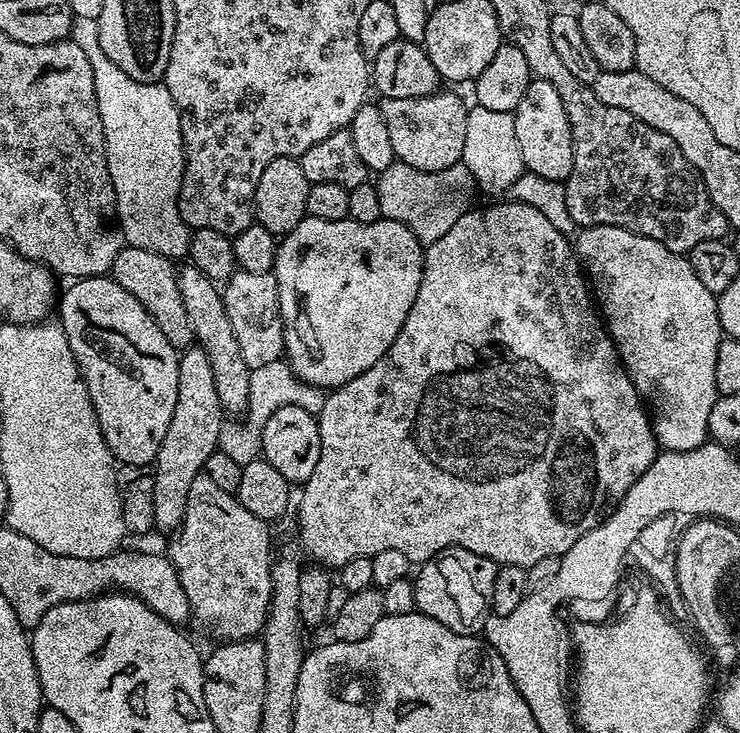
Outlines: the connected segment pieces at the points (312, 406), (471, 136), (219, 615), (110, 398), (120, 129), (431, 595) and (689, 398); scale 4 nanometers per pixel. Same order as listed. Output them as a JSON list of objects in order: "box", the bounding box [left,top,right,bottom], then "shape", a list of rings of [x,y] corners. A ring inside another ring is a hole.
[{"box":[219,358,325,465],"shape":[[[281,358],[269,362],[266,366],[252,369],[250,374],[250,402],[247,413],[239,422],[225,423],[224,428],[220,431],[219,451],[230,454],[230,458],[234,458],[234,462],[242,465],[249,464],[251,460],[255,460],[261,455],[262,430],[266,426],[270,414],[274,414],[274,410],[278,410],[282,406],[300,404],[308,412],[319,414],[324,405],[324,398],[325,393],[321,389],[303,384],[292,373],[287,359]]]},{"box":[461,104,526,193],"shape":[[[477,104],[469,109],[461,163],[468,168],[479,189],[503,193],[526,170],[518,147],[513,118],[513,113],[489,110]]]},{"box":[166,474,274,642],"shape":[[[201,474],[198,478],[194,478],[194,482],[190,485],[190,494],[186,498],[186,514],[184,515],[184,520],[175,533],[174,539],[176,541],[166,549],[166,552],[172,561],[174,570],[178,574],[178,582],[182,586],[182,590],[188,599],[188,611],[191,619],[193,621],[196,619],[216,639],[216,642],[250,640],[259,637],[263,633],[264,623],[268,617],[268,607],[272,601],[272,565],[274,563],[272,536],[268,533],[268,528],[269,525],[265,520],[258,518],[254,514],[250,514],[250,510],[246,510],[246,506],[242,506],[233,493],[222,490],[222,486],[215,484],[209,476]]]},{"box":[58,275,180,466],"shape":[[[111,275],[106,276],[81,276],[68,289],[63,289],[58,300],[58,323],[63,328],[66,338],[70,342],[70,350],[78,362],[78,370],[86,382],[86,390],[90,394],[90,402],[94,406],[94,414],[98,418],[98,426],[102,430],[102,438],[106,438],[106,446],[110,446],[113,456],[120,464],[139,464],[148,466],[153,463],[158,454],[158,446],[162,446],[162,438],[166,438],[166,429],[170,427],[170,418],[174,418],[174,402],[178,402],[178,370],[180,369],[180,357],[178,350],[166,342],[162,330],[158,330],[158,322],[146,314],[142,302],[130,294],[130,290],[122,290],[118,282]]]},{"box":[71,18,190,262],"shape":[[[75,18],[72,21],[71,39],[82,50],[86,50],[86,58],[90,58],[90,66],[94,70],[94,94],[98,102],[98,114],[102,118],[104,145],[108,155],[110,182],[114,186],[116,214],[124,243],[130,248],[154,250],[154,254],[162,254],[176,262],[178,258],[188,255],[188,238],[190,229],[180,217],[178,198],[180,183],[184,173],[184,139],[180,125],[180,111],[176,109],[174,98],[164,83],[147,84],[134,82],[130,74],[118,70],[106,53],[102,50],[102,42],[98,42],[98,26],[94,18]]]},{"box":[412,548,497,636],"shape":[[[447,548],[433,560],[425,560],[415,573],[412,585],[416,611],[434,618],[434,622],[442,622],[442,626],[454,630],[454,634],[480,636],[492,612],[497,567],[482,554],[474,554],[465,548]]]},{"box":[574,224,722,452],"shape":[[[601,224],[593,228],[580,228],[574,236],[574,247],[576,249],[576,259],[580,261],[583,271],[586,273],[586,279],[594,293],[594,300],[608,329],[608,335],[611,336],[616,352],[620,356],[620,363],[624,365],[630,382],[634,382],[638,394],[646,401],[647,407],[650,409],[650,419],[652,429],[656,435],[657,445],[661,449],[670,452],[694,450],[698,445],[709,439],[710,410],[714,410],[714,402],[718,395],[716,383],[714,382],[714,362],[718,358],[718,346],[722,339],[722,333],[720,319],[718,318],[718,306],[716,305],[717,293],[706,290],[706,286],[702,286],[698,274],[694,274],[694,270],[690,266],[687,255],[671,252],[666,246],[662,246],[662,242],[658,242],[654,238],[646,238],[642,234],[634,234],[625,228],[602,226]]]}]

